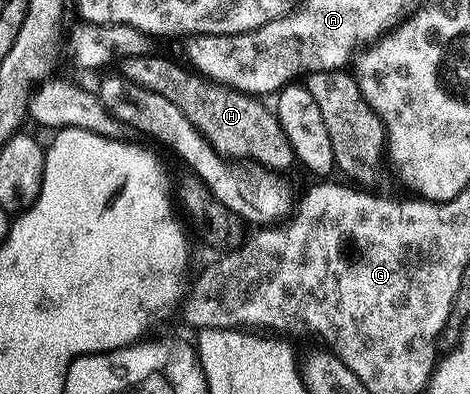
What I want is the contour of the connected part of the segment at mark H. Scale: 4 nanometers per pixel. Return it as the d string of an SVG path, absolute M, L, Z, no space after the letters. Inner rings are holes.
M145 54L128 57L121 61L120 67L130 84L154 91L172 102L189 127L194 132L198 131L222 155L219 157L230 162L259 164L271 170L295 167L294 147L288 142L273 107L265 99L229 88L227 84L216 80L209 80L185 63L177 64L166 56Z

